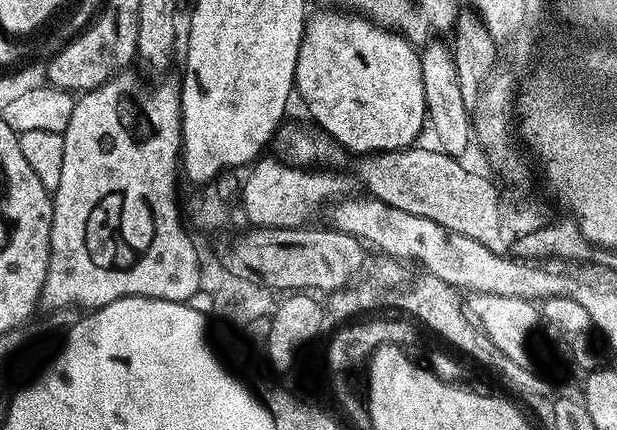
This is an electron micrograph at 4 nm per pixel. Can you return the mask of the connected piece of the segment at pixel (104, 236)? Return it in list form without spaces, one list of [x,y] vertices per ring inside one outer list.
[[[119,73],[113,75],[111,79],[104,85],[100,85],[91,91],[83,91],[75,98],[74,108],[72,109],[72,121],[68,121],[68,129],[61,134],[64,141],[64,162],[60,165],[60,185],[56,185],[56,189],[52,193],[54,201],[54,212],[52,213],[52,237],[50,238],[50,260],[48,261],[48,273],[46,280],[42,286],[41,306],[46,309],[57,307],[77,307],[79,309],[97,309],[108,305],[112,301],[120,301],[124,297],[144,297],[145,299],[163,299],[164,301],[172,301],[173,303],[184,303],[193,300],[194,294],[199,294],[202,282],[200,281],[200,273],[202,272],[202,264],[200,262],[200,254],[194,248],[194,243],[190,240],[190,235],[186,232],[186,227],[182,224],[182,219],[178,216],[178,175],[180,179],[180,156],[182,154],[182,92],[179,84],[162,83],[159,87],[149,87],[144,80],[138,75],[126,75],[130,73]]]

